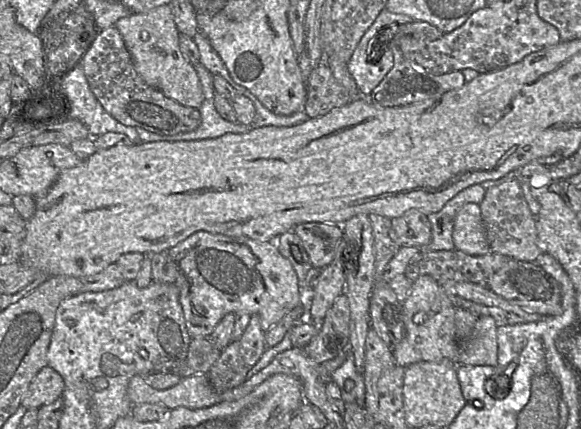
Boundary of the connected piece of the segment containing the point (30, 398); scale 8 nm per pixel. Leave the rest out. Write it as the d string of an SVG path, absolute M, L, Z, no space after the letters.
M42 368L32 380L24 395L21 406L26 410L39 409L62 397L65 383L62 376L53 368Z

